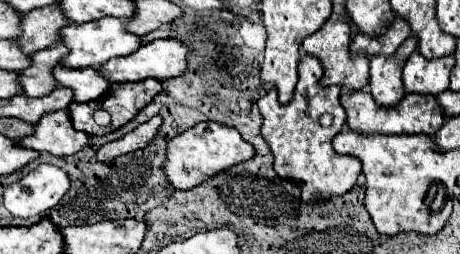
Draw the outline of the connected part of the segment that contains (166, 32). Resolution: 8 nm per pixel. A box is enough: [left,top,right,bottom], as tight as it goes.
[141,25,173,45]

